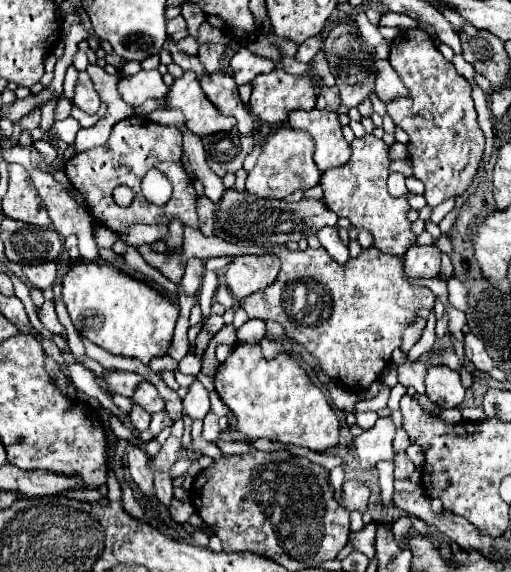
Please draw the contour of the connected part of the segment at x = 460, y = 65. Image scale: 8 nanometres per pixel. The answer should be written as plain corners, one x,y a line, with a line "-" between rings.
454,56
452,64
456,66
456,72
458,72
460,76
464,76
464,78
470,82
470,86
476,84
476,82
474,82
474,68
472,68
472,66
462,58
462,56

